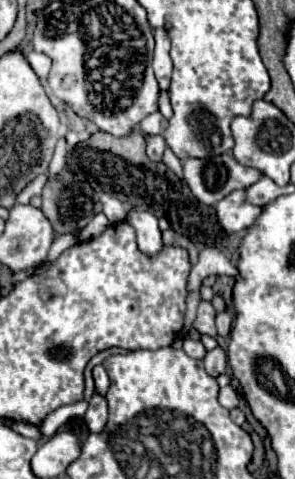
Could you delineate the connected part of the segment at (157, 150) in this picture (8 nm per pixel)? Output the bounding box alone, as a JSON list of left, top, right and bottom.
[145,136,167,162]

